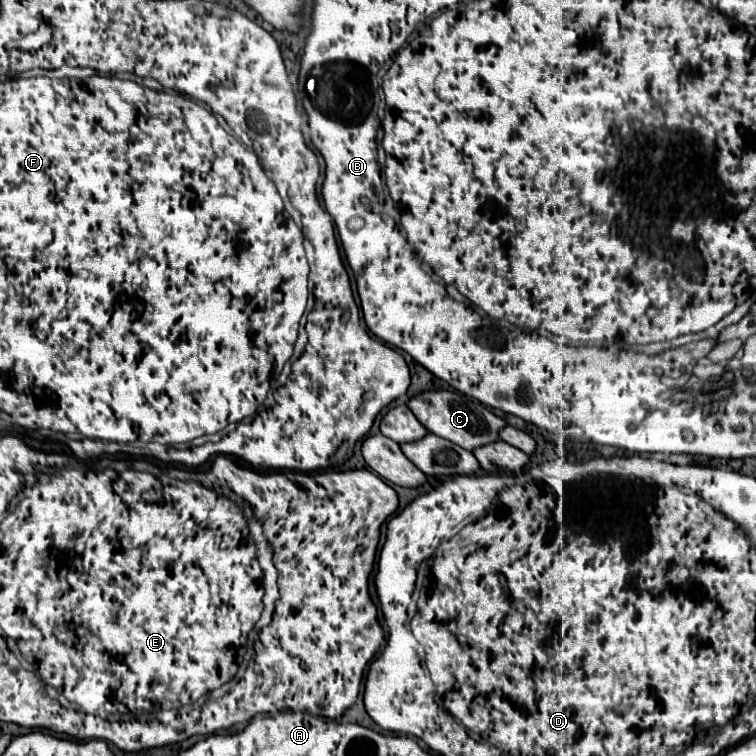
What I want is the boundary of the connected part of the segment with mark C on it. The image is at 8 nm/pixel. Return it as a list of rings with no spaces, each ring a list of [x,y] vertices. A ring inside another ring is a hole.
[[[430,390],[424,392],[408,402],[408,408],[414,412],[414,416],[436,436],[442,436],[466,450],[476,450],[480,446],[492,444],[498,440],[498,432],[506,426],[506,422],[496,416],[492,410],[488,410],[478,400],[464,396],[460,392],[450,390]]]

